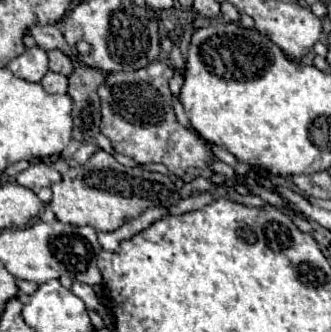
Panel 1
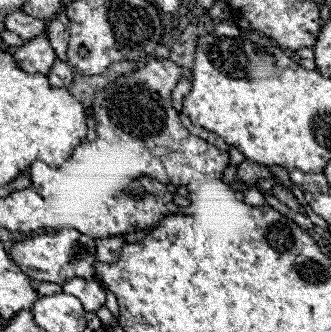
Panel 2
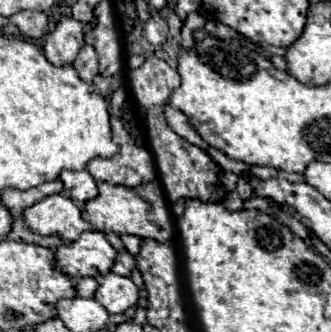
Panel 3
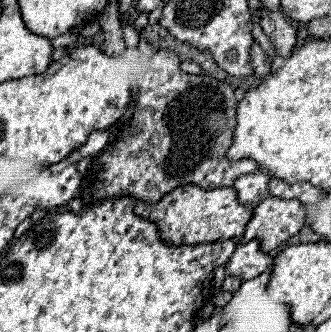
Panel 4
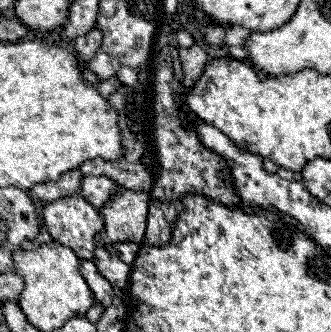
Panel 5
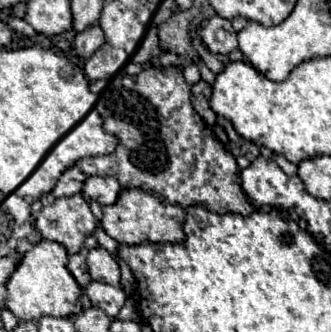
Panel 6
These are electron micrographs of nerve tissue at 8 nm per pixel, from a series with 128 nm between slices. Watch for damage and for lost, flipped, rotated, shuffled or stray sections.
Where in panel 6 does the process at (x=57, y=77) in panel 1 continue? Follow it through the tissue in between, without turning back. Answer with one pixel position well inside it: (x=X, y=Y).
(x=87, y=42)

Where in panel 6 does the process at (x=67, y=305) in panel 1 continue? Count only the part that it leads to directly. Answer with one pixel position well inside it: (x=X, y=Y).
(x=53, y=331)

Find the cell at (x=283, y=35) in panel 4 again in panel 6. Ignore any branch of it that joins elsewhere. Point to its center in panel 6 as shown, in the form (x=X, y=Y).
(x=87, y=7)

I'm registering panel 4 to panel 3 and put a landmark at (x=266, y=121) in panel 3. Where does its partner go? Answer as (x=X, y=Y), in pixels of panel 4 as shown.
(x=48, y=115)

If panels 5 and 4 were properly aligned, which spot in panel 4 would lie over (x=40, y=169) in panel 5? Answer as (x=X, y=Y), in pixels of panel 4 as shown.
(x=292, y=172)

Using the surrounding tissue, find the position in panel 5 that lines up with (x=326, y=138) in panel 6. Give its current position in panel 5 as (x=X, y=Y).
(x=323, y=142)

